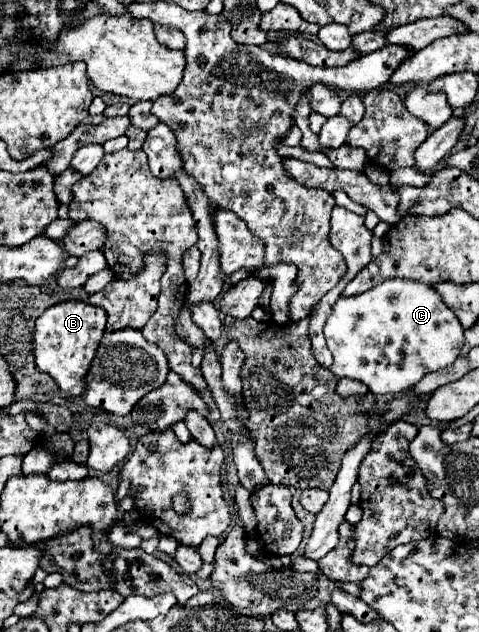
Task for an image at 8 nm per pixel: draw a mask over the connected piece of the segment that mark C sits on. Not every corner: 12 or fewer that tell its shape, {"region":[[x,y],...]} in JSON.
{"region":[[435,288],[339,298],[333,374],[407,392],[451,366],[463,326]]}

